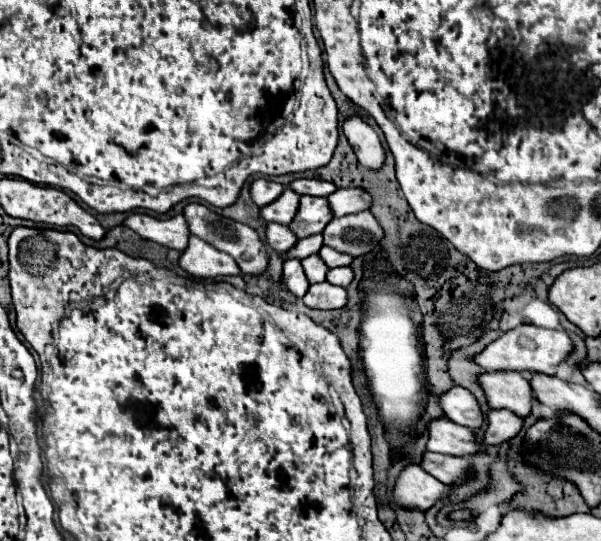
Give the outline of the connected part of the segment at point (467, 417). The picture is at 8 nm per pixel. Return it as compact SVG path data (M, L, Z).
M454 386L452 390L444 392L444 396L440 396L438 400L438 406L456 424L462 424L468 428L480 428L484 422L484 416L478 408L476 398L462 386Z

